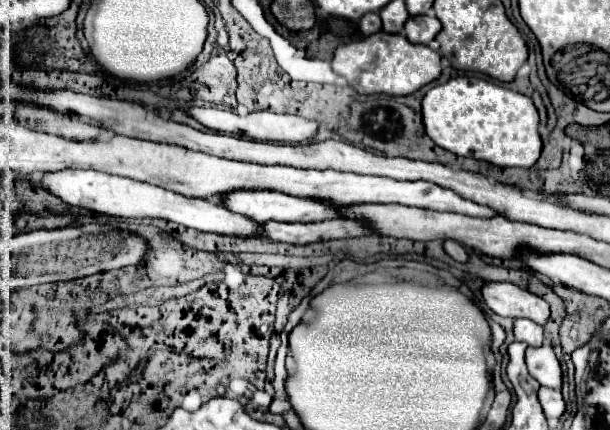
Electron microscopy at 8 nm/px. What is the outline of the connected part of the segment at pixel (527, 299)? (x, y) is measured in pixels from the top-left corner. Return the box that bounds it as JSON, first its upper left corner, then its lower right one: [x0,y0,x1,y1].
[481,283,551,325]

